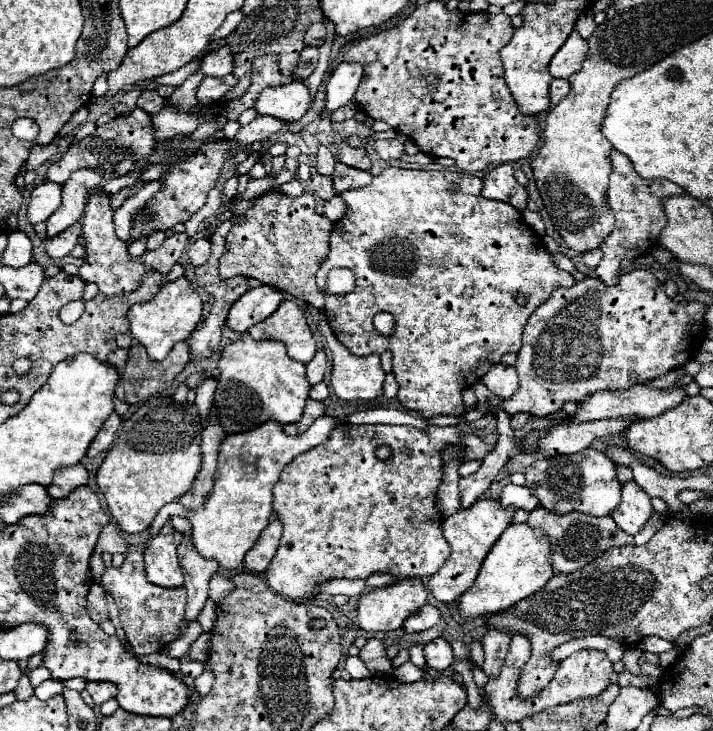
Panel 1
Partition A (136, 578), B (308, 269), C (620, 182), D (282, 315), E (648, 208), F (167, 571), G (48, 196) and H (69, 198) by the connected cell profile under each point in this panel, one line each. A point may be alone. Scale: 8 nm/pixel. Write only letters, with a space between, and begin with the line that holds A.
A
B
C E
D
F
G
H

